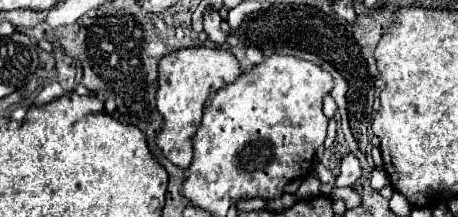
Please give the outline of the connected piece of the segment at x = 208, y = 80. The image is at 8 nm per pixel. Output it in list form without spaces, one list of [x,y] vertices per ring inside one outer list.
[[[185,47],[165,55],[159,61],[159,89],[157,89],[157,109],[165,119],[163,131],[157,137],[157,145],[161,153],[177,167],[187,169],[193,159],[191,139],[201,125],[201,113],[207,97],[213,91],[233,83],[241,75],[241,67],[235,55],[227,49],[215,47]]]

